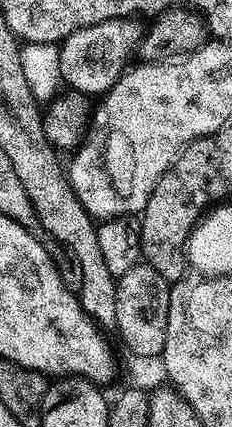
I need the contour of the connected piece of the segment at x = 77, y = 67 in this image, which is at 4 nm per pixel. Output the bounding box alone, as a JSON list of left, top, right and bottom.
[59,17,143,97]

